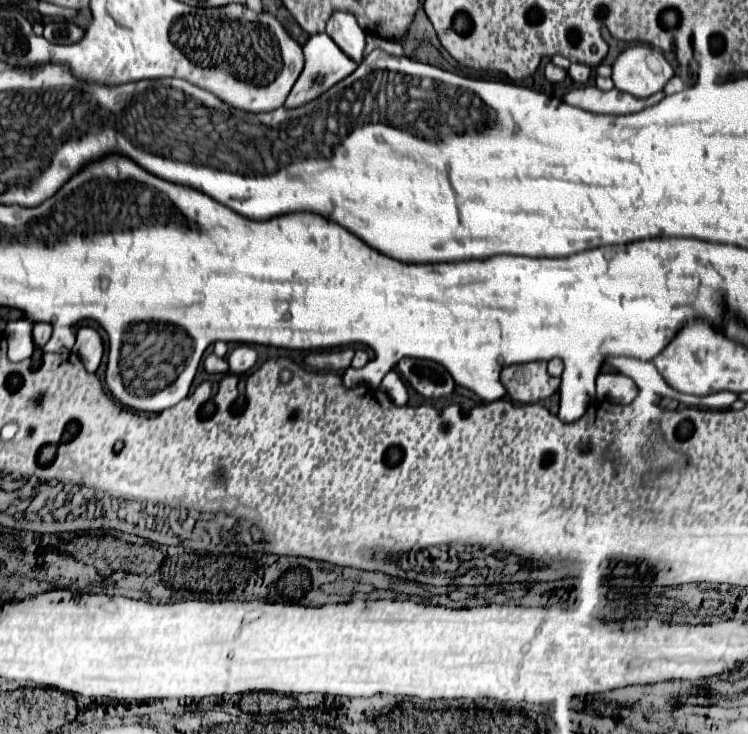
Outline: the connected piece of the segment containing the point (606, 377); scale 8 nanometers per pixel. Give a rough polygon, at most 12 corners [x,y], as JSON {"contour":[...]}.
{"contour":[[606,371],[596,379],[598,399],[628,405],[638,387],[622,373]]}

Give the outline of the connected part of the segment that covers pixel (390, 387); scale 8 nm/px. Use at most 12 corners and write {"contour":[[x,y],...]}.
{"contour":[[390,371],[380,389],[396,405],[408,401],[404,381]]}

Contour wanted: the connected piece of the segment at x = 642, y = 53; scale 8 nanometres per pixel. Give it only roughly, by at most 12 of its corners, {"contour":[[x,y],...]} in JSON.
{"contour":[[644,45],[612,65],[616,89],[638,99],[660,93],[674,69]]}

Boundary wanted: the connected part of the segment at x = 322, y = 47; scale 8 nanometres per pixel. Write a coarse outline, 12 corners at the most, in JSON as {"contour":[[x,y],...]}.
{"contour":[[326,33],[304,45],[306,65],[284,107],[300,107],[358,63]]}

